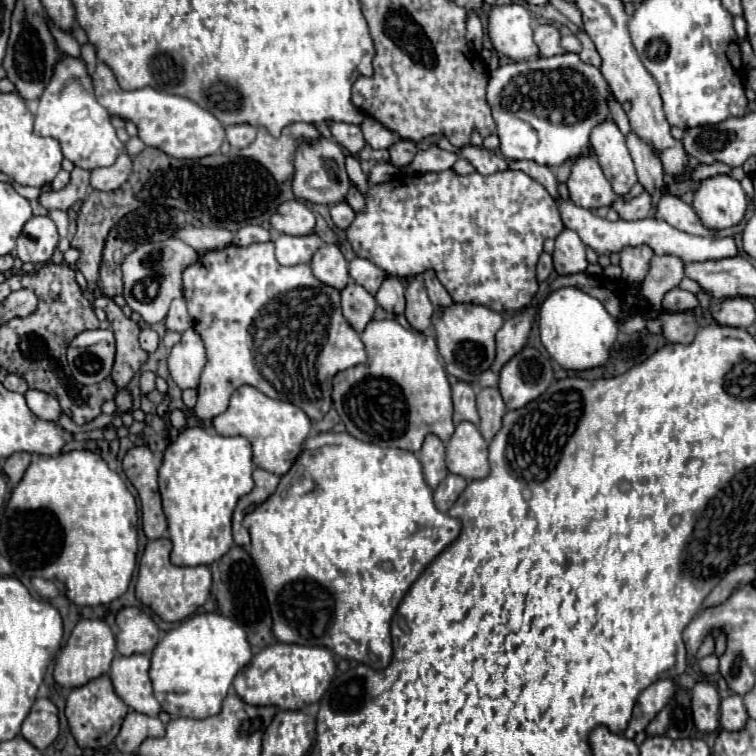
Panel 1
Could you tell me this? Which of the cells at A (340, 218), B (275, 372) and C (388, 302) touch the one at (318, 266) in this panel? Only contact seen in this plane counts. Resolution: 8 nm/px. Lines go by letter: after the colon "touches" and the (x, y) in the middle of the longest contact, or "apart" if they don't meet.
A: apart
B: touches (321, 280)
C: apart

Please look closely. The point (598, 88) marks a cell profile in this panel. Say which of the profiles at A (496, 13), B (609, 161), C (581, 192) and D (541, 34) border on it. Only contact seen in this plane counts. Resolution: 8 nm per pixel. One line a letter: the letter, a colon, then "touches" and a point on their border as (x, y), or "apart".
A: touches (525, 58)
B: touches (591, 130)
C: touches (581, 154)
D: touches (550, 56)

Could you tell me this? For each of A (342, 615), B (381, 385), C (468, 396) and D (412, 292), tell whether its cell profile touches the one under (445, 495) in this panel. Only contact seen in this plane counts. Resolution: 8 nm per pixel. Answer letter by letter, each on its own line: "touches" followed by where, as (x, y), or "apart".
A: touches (436, 506)
B: apart
C: apart
D: apart

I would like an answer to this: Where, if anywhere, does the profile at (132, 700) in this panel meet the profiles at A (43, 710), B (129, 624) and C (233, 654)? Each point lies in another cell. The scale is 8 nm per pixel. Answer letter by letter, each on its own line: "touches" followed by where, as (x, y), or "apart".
A: apart
B: touches (139, 652)
C: touches (151, 683)

